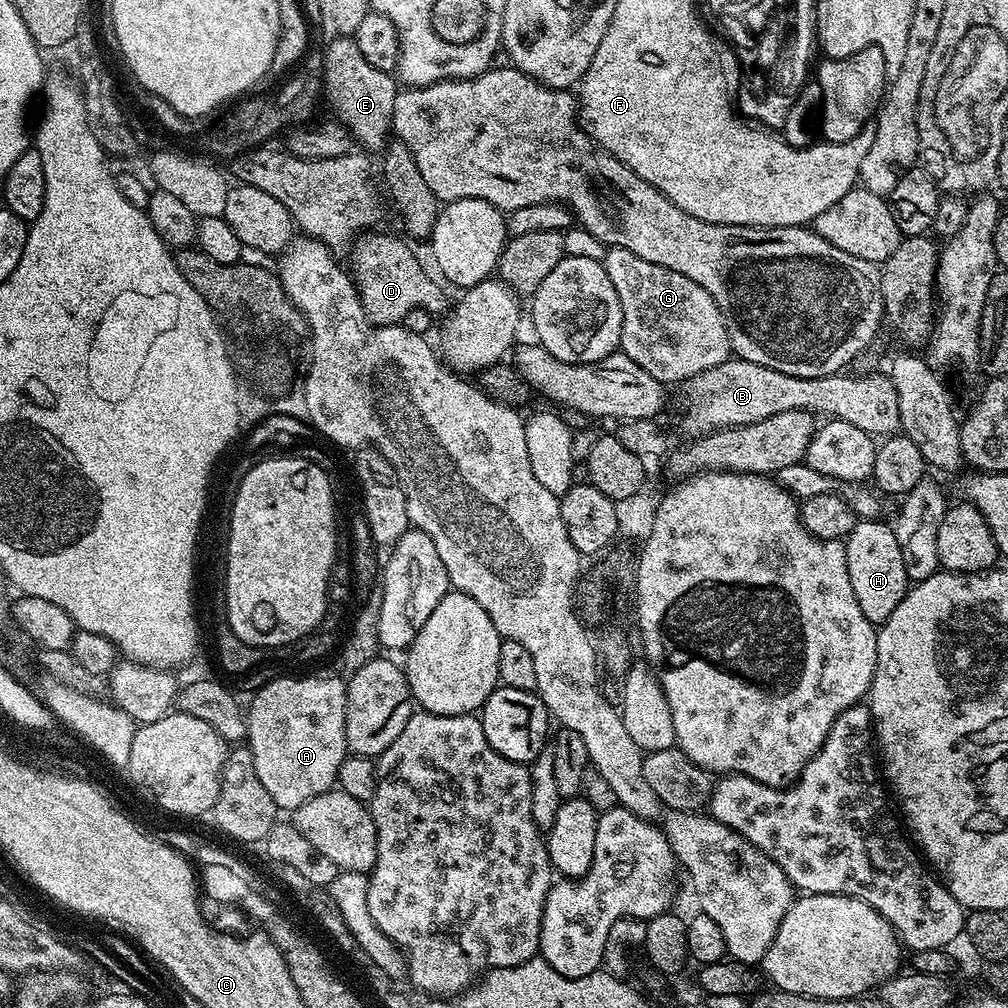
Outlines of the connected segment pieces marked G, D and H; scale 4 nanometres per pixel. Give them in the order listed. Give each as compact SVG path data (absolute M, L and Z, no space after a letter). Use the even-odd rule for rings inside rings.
M608 248L605 253L602 256L604 269L606 274L610 274L610 282L614 282L614 290L618 290L618 298L622 302L619 351L625 352L634 362L638 362L638 366L642 366L642 370L646 370L650 378L658 378L658 382L665 386L676 386L729 360L732 347L726 322L714 298L706 294L702 285L666 266L646 262L646 258L638 258L638 254L630 254L630 250L625 248Z
M374 233L361 235L358 243L353 245L352 269L350 268L367 321L374 325L398 324L415 308L433 314L447 313L450 300L448 304L447 294L440 289L441 281L420 265L419 258L412 253L413 245L407 239L404 241L390 234Z
M857 519L847 539L843 541L846 550L846 570L850 574L850 586L854 586L854 598L858 598L858 607L862 609L862 614L866 614L869 622L877 626L883 624L886 618L890 618L890 614L894 614L898 602L902 602L910 587L906 565L902 562L902 549L898 547L896 529L891 523L884 523L883 519Z

